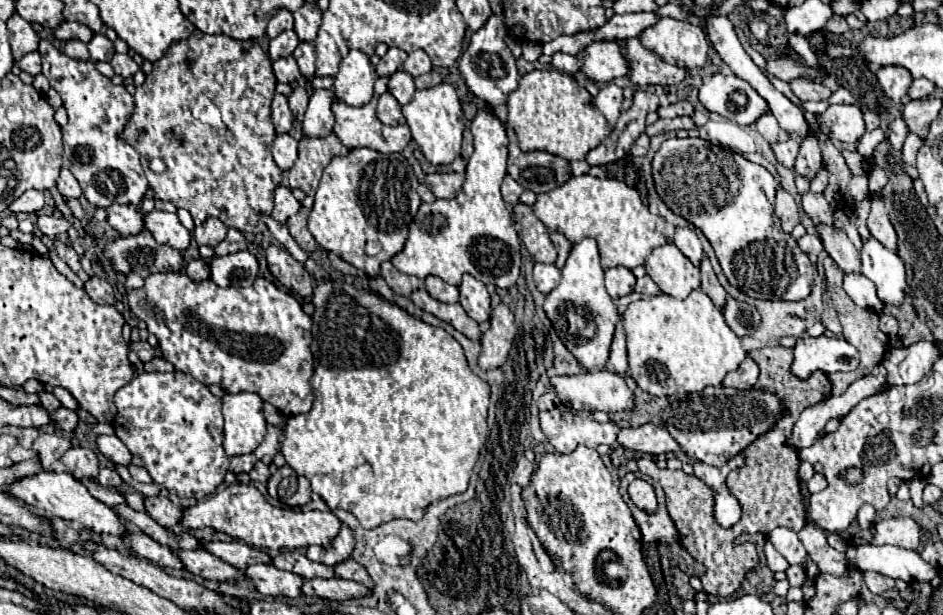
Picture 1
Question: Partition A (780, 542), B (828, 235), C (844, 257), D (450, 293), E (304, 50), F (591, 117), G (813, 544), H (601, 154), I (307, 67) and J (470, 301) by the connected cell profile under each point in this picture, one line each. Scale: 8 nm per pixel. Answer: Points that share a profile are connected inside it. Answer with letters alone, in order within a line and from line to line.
A
B C
D
E I
F
G
H
J

